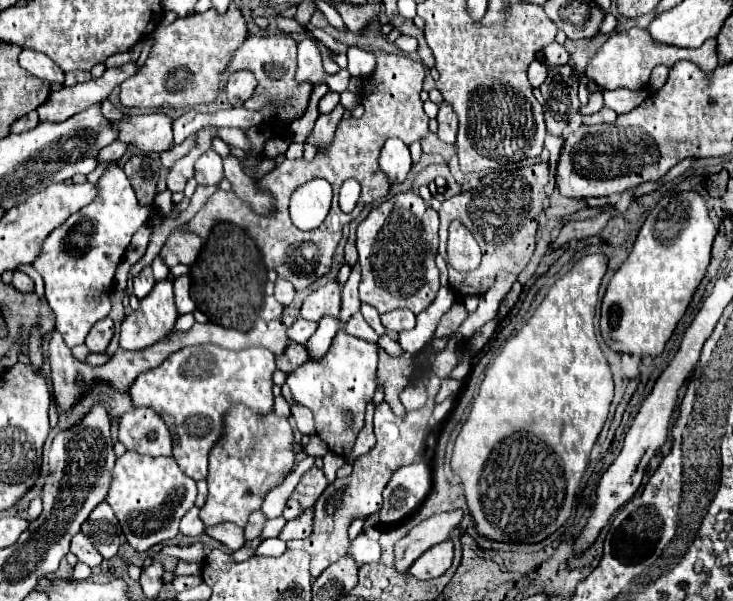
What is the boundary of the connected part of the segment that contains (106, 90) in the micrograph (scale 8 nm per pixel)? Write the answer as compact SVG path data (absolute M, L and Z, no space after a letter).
M127 63L117 69L107 69L103 77L91 79L87 83L79 83L75 87L63 87L59 91L51 91L49 99L37 107L39 119L49 123L61 123L69 117L85 111L87 107L101 103L109 97L109 93L121 85L125 79L133 77L139 71L137 63Z

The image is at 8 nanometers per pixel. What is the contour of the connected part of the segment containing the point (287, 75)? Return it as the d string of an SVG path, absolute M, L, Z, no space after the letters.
M251 35L233 55L233 61L229 65L229 69L225 71L221 79L221 88L227 84L228 78L233 71L239 69L249 69L255 73L259 85L253 93L251 99L247 99L243 103L243 107L249 110L263 109L265 105L275 105L277 115L269 121L269 125L287 125L289 121L299 119L307 105L309 105L309 97L313 93L313 85L311 83L295 83L295 67L297 67L297 41L293 41L291 35Z

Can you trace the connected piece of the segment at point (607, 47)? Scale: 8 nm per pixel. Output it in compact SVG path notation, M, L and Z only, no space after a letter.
M627 29L623 33L613 33L603 47L597 51L597 55L591 57L589 65L587 65L587 79L595 81L601 89L641 89L647 87L649 83L649 75L651 69L657 65L667 65L673 67L677 61L691 61L697 63L699 67L703 67L705 73L711 73L717 65L717 41L715 39L707 39L699 49L679 49L679 47L667 47L665 43L653 43L651 35L647 29Z

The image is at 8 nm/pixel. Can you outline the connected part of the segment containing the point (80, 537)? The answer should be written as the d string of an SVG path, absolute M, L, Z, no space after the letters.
M77 533L71 541L71 553L85 565L89 565L91 569L99 567L103 563L103 557L99 555L99 551L89 543L89 539L83 533Z

